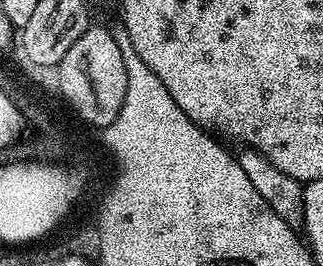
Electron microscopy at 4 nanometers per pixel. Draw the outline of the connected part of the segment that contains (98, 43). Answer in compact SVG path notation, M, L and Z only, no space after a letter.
M91 24L68 48L64 60L57 67L57 89L66 97L66 102L90 126L105 128L116 120L124 104L124 92L128 88L128 72L124 68L124 56L116 44L113 33L98 24Z

